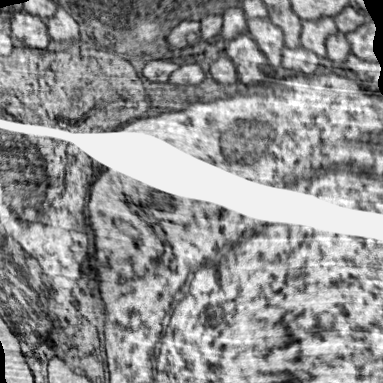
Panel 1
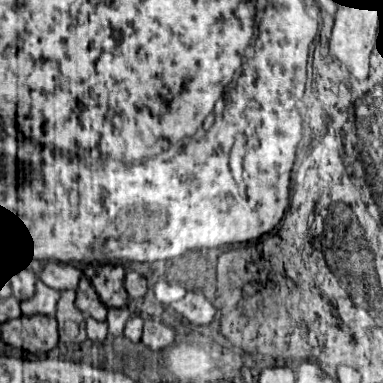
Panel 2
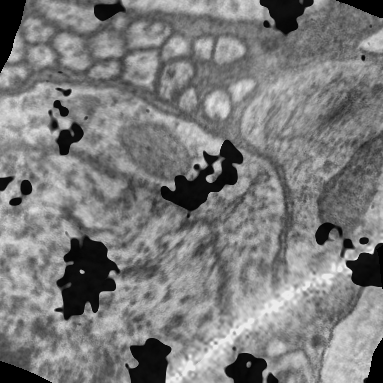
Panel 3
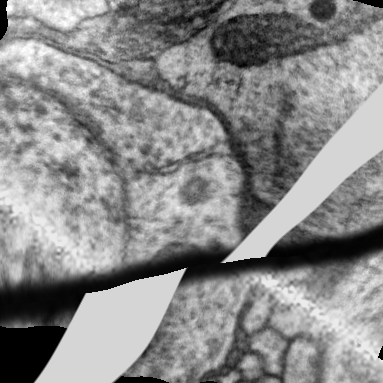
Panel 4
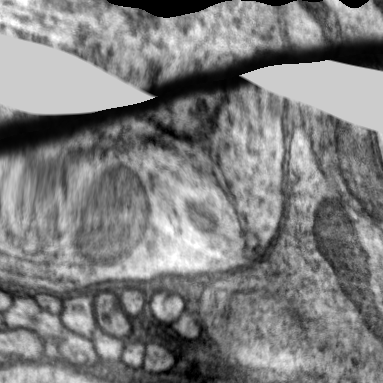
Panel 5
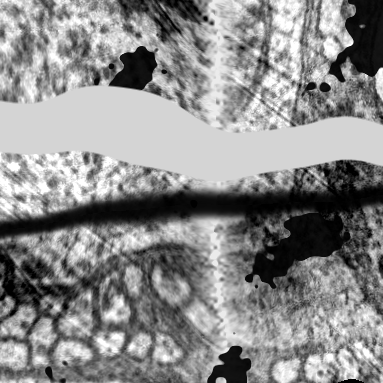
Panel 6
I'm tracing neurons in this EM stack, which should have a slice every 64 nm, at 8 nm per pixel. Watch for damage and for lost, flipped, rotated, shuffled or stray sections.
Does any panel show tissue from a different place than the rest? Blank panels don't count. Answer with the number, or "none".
none

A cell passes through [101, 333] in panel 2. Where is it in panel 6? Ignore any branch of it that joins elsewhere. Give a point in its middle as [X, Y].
[71, 355]

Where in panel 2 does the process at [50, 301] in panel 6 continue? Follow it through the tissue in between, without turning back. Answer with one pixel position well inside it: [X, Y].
[60, 277]

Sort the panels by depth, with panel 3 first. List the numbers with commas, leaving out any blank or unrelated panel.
3, 5, 6, 4, 1, 2

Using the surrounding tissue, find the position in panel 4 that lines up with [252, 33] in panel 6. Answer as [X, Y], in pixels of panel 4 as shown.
[19, 94]

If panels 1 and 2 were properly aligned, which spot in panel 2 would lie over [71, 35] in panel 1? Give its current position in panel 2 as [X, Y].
[273, 376]

